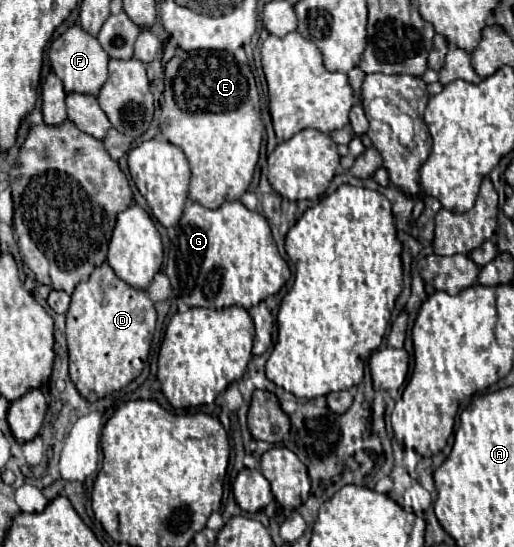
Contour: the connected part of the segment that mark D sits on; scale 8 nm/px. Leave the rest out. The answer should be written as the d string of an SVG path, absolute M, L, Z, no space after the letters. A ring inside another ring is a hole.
M104 262L102 266L94 268L88 280L80 282L78 288L72 292L72 302L66 312L66 340L68 340L68 354L70 354L70 378L76 390L88 400L100 400L106 394L112 394L132 382L144 368L150 352L150 342L154 336L156 326L156 308L148 296L148 290L138 290L120 280L114 270Z

